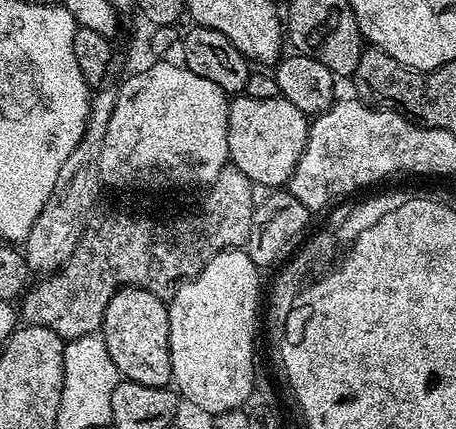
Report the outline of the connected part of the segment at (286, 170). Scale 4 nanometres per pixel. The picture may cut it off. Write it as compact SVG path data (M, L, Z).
M239 93L227 109L227 153L230 162L252 184L279 189L290 180L307 144L308 116L285 98L250 99Z

